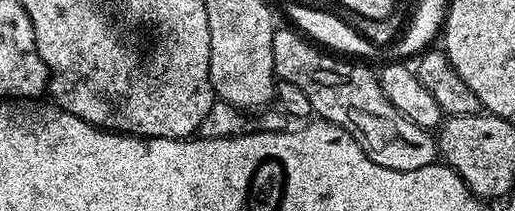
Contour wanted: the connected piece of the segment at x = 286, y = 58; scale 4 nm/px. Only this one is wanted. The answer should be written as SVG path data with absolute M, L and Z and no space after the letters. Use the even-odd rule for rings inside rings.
M279 27L272 38L275 77L281 82L292 82L292 86L300 86L300 90L308 94L308 102L312 102L313 115L348 130L378 165L392 170L416 170L422 167L421 164L414 164L416 124L400 115L383 98L377 73L358 62L345 64L345 59L327 54L293 27L285 27Z

